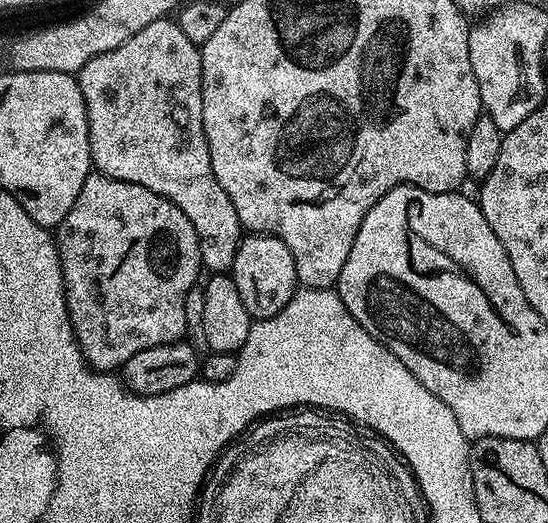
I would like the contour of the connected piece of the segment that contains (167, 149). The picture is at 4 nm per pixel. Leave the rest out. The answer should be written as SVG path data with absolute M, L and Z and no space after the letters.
M163 17L152 21L152 25L140 29L140 33L128 37L124 45L108 53L100 53L92 57L88 65L77 68L76 78L80 85L80 93L86 102L90 161L93 170L125 183L144 185L144 189L152 189L152 193L160 193L160 197L172 201L172 205L176 205L176 209L180 209L180 213L184 213L184 217L192 221L192 229L196 229L203 268L210 273L229 272L233 268L236 251L244 238L244 228L242 222L236 217L236 209L232 209L232 201L228 201L228 193L220 189L220 181L216 181L216 173L212 173L212 157L208 157L208 141L204 137L204 125L202 124L202 52L199 44L188 41L188 37L184 37L183 31L178 28L173 18Z

